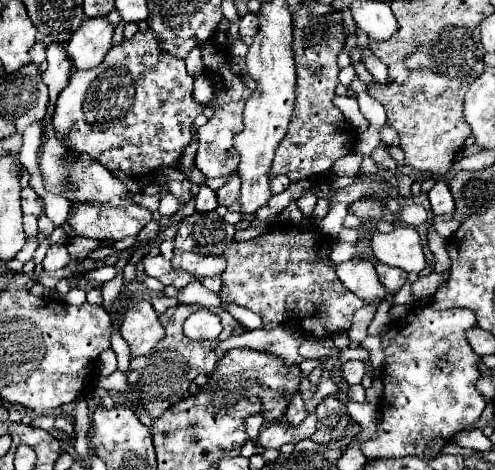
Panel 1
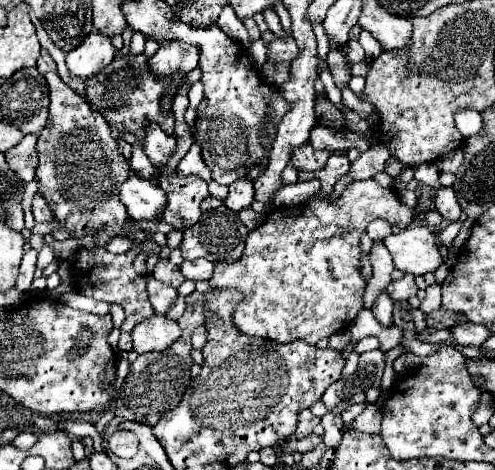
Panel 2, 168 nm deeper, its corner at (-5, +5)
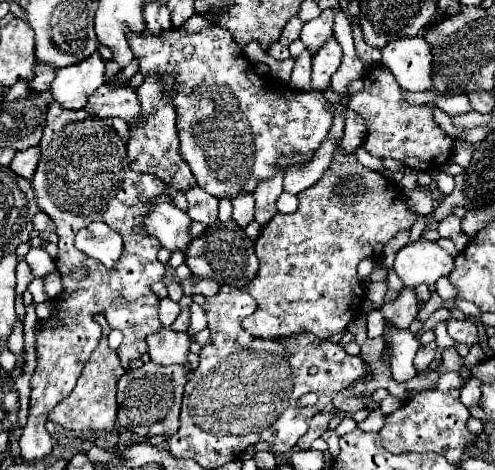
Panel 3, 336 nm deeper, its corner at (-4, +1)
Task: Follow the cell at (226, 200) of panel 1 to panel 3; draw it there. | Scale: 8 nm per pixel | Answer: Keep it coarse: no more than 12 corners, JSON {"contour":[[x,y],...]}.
{"contour":[[251,194],[233,198],[233,220],[247,228],[253,222]]}

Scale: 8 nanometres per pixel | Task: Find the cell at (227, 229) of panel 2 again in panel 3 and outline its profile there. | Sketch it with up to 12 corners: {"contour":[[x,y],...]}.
{"contour":[[217,220],[185,252],[197,278],[245,288],[257,276],[253,242]]}

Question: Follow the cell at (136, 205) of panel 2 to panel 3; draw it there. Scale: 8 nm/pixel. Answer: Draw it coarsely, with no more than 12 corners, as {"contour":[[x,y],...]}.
{"contour":[[173,202],[149,206],[145,228],[169,252],[189,248],[191,218]]}

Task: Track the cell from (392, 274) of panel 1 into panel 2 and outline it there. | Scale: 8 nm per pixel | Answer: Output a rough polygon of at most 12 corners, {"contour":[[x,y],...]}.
{"contour":[[414,274],[392,280],[386,292],[392,300],[406,302],[416,296]]}

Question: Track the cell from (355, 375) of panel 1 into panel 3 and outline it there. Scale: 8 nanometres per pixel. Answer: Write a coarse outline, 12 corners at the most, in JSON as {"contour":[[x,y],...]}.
{"contour":[[379,310],[367,316],[369,336],[377,338],[383,334],[385,318]]}

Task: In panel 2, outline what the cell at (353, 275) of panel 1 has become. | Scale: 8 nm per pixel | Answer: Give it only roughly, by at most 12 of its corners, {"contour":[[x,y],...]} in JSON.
{"contour":[[386,292],[376,298],[372,312],[378,322],[392,326],[392,300]]}

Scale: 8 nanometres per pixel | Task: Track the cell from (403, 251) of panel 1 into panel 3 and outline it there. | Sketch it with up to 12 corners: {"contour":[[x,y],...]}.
{"contour":[[425,240],[407,244],[395,272],[407,288],[435,286],[455,258]]}

